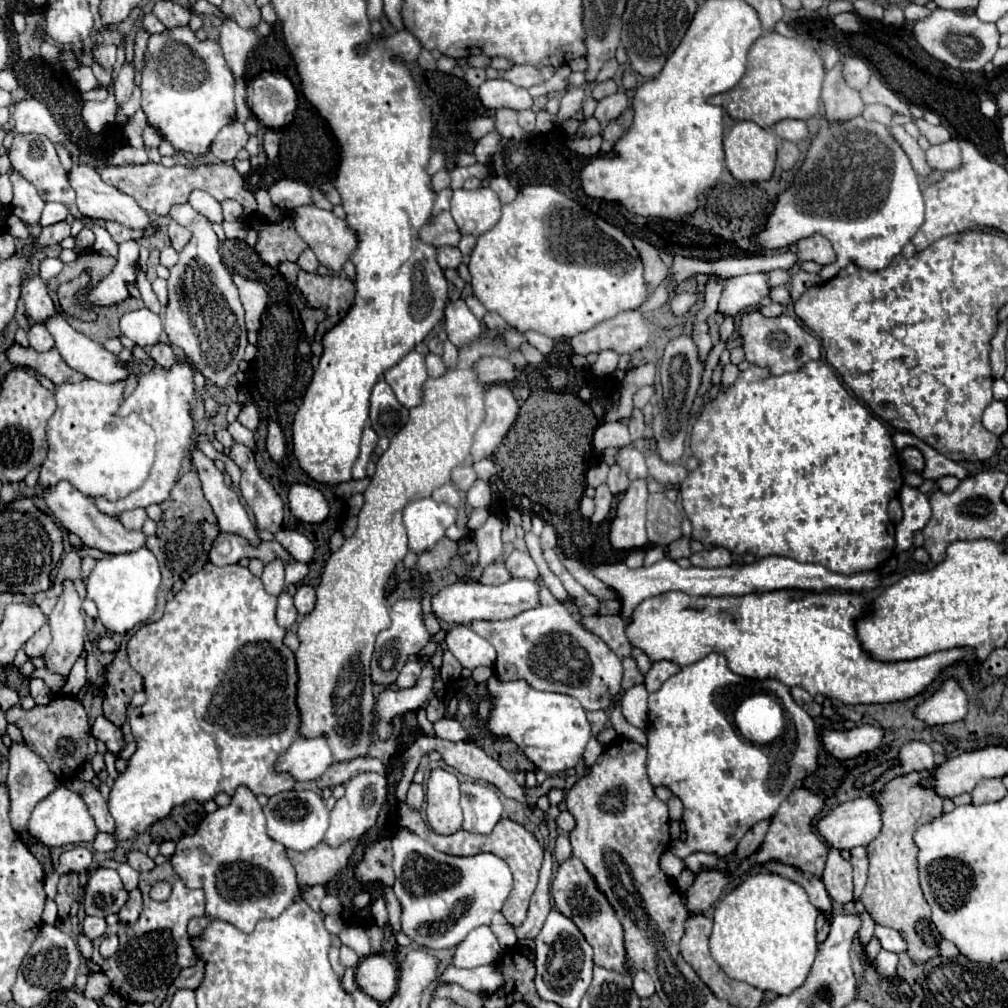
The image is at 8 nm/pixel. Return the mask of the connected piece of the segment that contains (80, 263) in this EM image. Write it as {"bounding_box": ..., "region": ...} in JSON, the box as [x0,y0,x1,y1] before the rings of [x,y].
{"bounding_box":[48,252,112,292],"region":[[[82,252],[74,262],[66,264],[64,270],[48,282],[48,286],[54,292],[58,288],[58,284],[68,282],[68,280],[76,278],[76,274],[82,274],[82,272],[88,272],[92,276],[92,284],[98,284],[102,280],[102,276],[108,276],[112,272],[112,258],[102,256],[98,252]]]}

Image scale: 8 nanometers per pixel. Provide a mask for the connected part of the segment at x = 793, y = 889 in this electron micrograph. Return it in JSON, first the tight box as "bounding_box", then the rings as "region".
{"bounding_box":[710,874,818,994],"region":[[[750,874],[718,902],[714,910],[714,928],[710,934],[710,954],[732,980],[744,980],[746,984],[770,994],[788,994],[792,988],[804,984],[804,976],[816,956],[816,916],[818,910],[812,906],[800,884],[780,874]]]}

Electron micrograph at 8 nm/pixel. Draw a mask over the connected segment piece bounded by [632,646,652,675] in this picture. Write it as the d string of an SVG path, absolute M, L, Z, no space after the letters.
M636 646L632 648L632 658L636 660L637 666L643 675L645 675L648 672L649 667L652 666L652 662L648 656L642 652L640 648L636 648Z

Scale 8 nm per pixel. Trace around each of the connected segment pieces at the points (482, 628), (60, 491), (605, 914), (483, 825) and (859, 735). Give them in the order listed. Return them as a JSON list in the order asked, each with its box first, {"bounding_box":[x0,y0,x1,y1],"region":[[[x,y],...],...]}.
[{"bounding_box":[472,578,622,710],"region":[[[536,578],[540,586],[540,604],[532,610],[524,610],[514,618],[496,622],[472,622],[472,630],[486,638],[498,658],[494,662],[494,674],[498,680],[526,680],[534,690],[562,692],[580,700],[586,710],[608,710],[612,694],[620,692],[622,664],[620,658],[596,636],[584,630],[544,586],[542,578]]]},{"bounding_box":[44,482,146,554],"region":[[[60,482],[56,488],[44,490],[44,500],[48,504],[48,508],[52,510],[54,518],[60,520],[62,528],[66,528],[68,532],[74,532],[86,546],[98,548],[102,552],[112,552],[112,554],[124,554],[124,552],[134,552],[136,548],[142,548],[146,544],[146,534],[144,532],[132,532],[126,530],[118,518],[106,516],[100,510],[96,510],[96,506],[92,504],[92,500],[88,500],[84,494],[76,492],[76,488],[72,488],[72,484],[68,482]]]},{"bounding_box":[552,858,626,972],"region":[[[568,858],[564,864],[560,864],[558,874],[552,882],[552,896],[554,904],[564,916],[568,916],[580,932],[584,932],[588,944],[594,948],[594,964],[614,970],[614,972],[626,972],[624,968],[624,930],[620,928],[620,920],[616,920],[616,914],[612,908],[608,908],[608,900],[604,900],[604,894],[592,884],[592,876],[588,876],[588,870],[580,864],[576,858]]]},{"bounding_box":[462,782,502,834],"region":[[[464,782],[462,786],[462,828],[476,834],[488,834],[496,826],[502,814],[502,804],[492,788],[480,786],[476,782]]]},{"bounding_box":[822,726,894,760],"region":[[[858,726],[852,730],[822,730],[822,746],[838,760],[854,758],[862,752],[872,752],[880,744],[894,740],[892,734],[886,734],[880,726]]]}]

